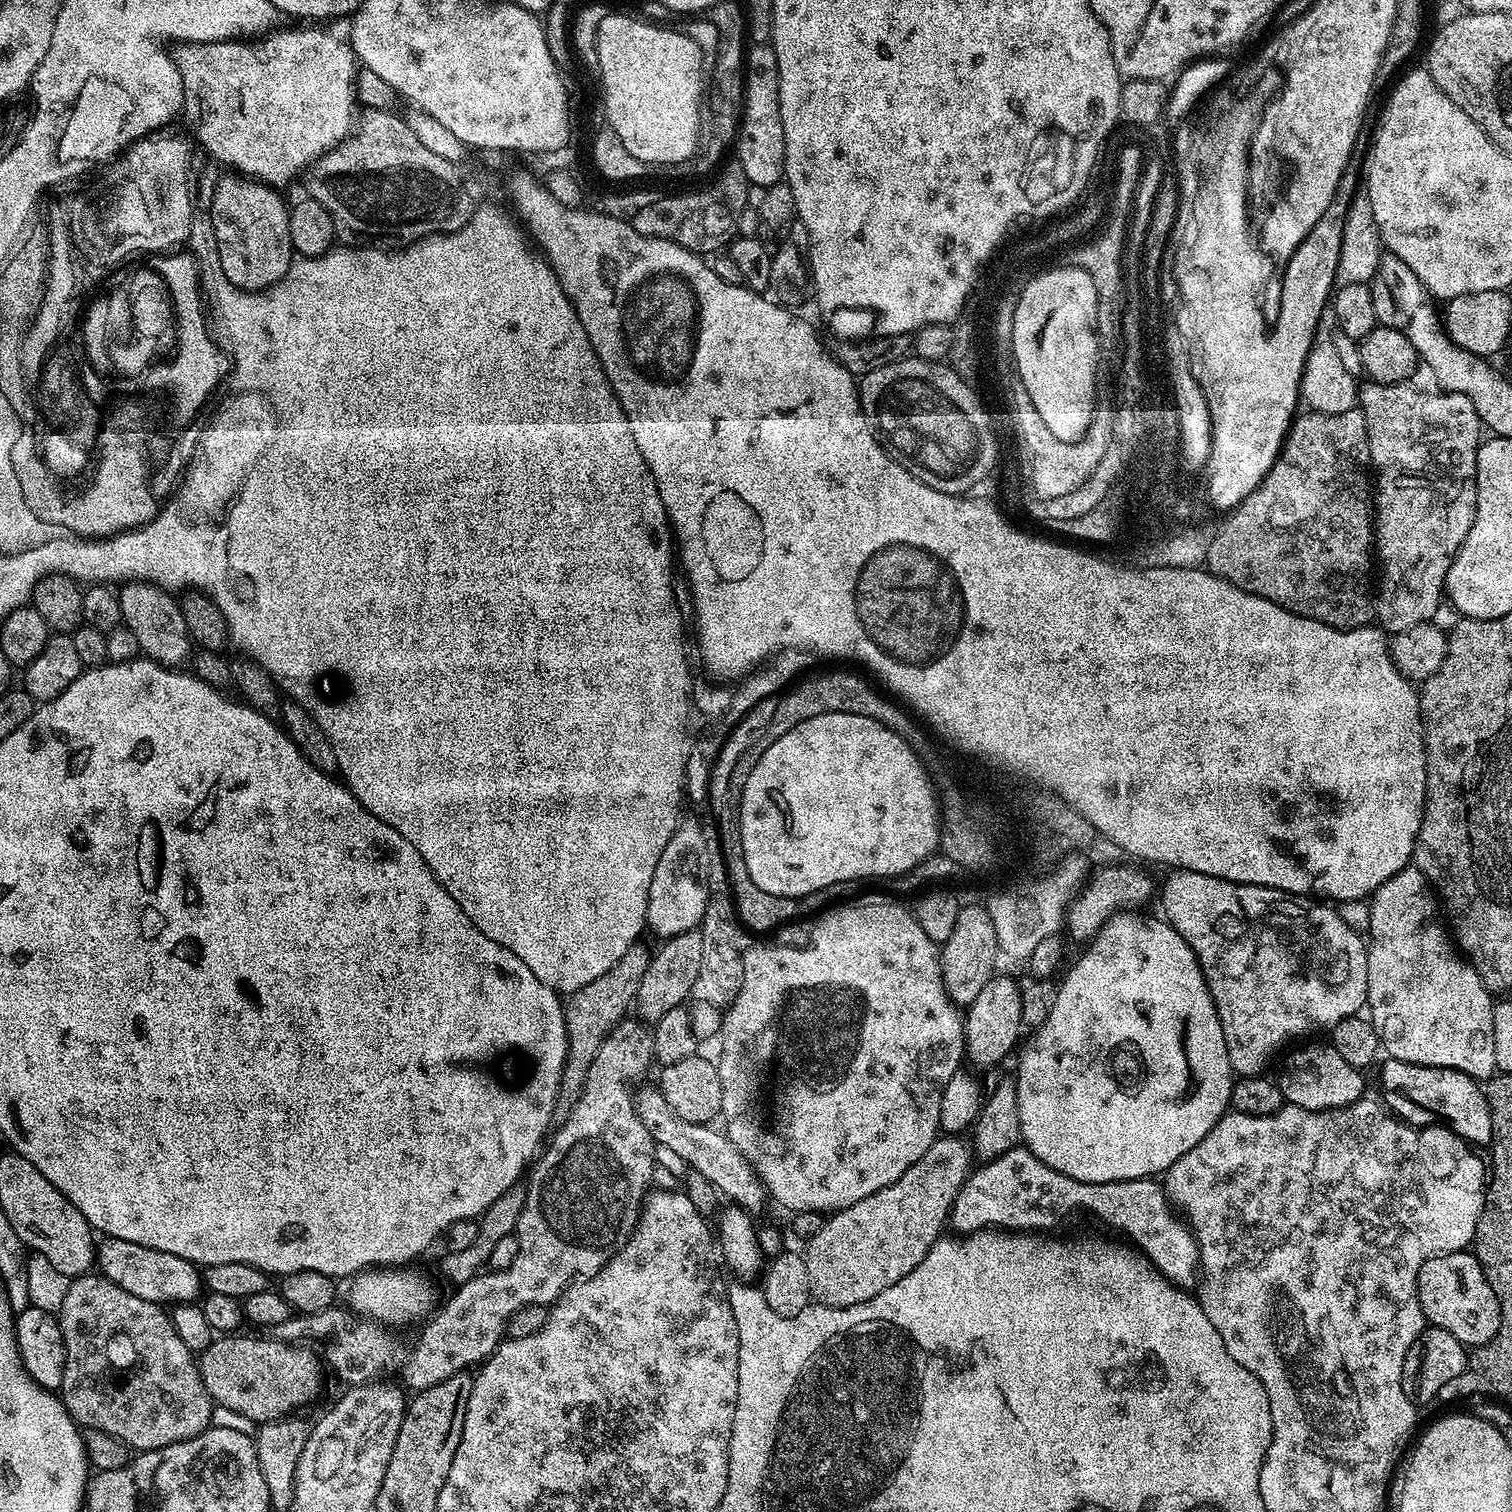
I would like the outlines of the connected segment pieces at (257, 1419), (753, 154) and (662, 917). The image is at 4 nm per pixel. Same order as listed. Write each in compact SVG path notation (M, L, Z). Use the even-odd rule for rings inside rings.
M224 1334L213 1339L211 1346L199 1353L198 1363L202 1382L208 1395L219 1407L234 1410L250 1418L258 1426L283 1421L295 1408L304 1408L320 1392L320 1360L311 1352L311 1347L300 1342L289 1342L269 1338L267 1335L244 1336L245 1334Z
M752 44L746 52L746 71L743 73L742 119L738 124L738 139L735 141L735 155L745 170L749 185L766 189L781 183L784 174L784 151L786 142L782 134L782 114L778 102L778 58L768 44Z
M685 815L677 824L670 842L666 842L666 850L662 850L662 858L658 858L650 884L646 922L660 937L681 936L683 932L699 929L706 914L710 881L708 867L711 864L712 852L708 849L707 830L694 817Z

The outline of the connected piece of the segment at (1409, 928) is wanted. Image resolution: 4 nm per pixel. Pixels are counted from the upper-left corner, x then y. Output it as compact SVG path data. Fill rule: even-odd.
M1414 866L1398 870L1372 893L1369 910L1366 1012L1383 1051L1385 1048L1392 1060L1401 1060L1403 1064L1453 1068L1465 1072L1477 1082L1487 1080L1497 1071L1494 1058L1494 996L1476 969L1471 963L1465 962L1454 947L1437 897L1426 877Z

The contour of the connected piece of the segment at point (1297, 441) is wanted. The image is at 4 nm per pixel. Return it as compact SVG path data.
M1359 407L1346 410L1342 414L1322 414L1321 412L1305 411L1305 416L1297 415L1293 419L1284 446L1280 450L1272 469L1256 489L1227 513L1228 516L1218 524L1213 542L1210 544L1207 571L1213 576L1221 576L1226 582L1238 586L1243 592L1254 594L1258 598L1266 598L1302 618L1310 618L1314 622L1322 622L1331 628L1347 630L1371 625L1374 620L1374 600L1368 596L1368 575L1374 572L1374 508L1370 503L1370 476L1364 473L1364 467L1369 467L1368 435L1364 425L1364 416Z

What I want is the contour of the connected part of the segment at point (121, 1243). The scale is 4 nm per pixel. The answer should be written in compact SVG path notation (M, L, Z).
M122 1238L101 1239L98 1244L98 1268L107 1280L122 1286L122 1290L135 1294L137 1298L146 1298L146 1302L181 1306L199 1301L202 1296L202 1272L197 1265L186 1258L178 1258L178 1254L138 1246L138 1242L126 1242Z

